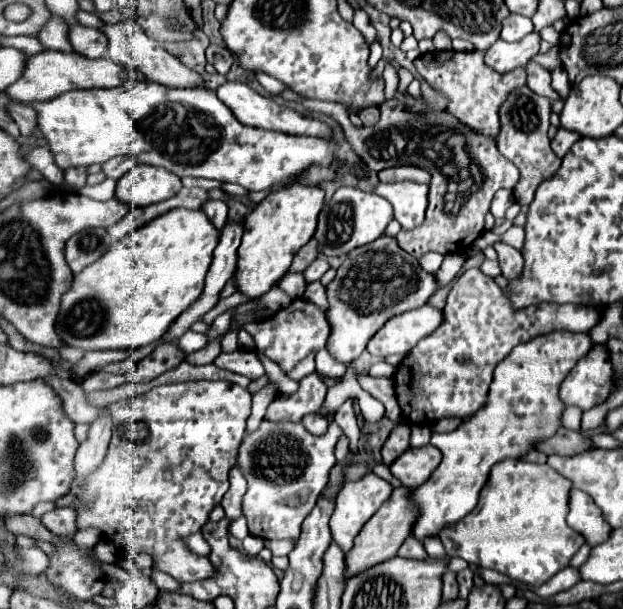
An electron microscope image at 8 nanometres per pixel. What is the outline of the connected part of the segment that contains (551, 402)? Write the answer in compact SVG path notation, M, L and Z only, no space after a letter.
M568 330L542 334L516 346L496 366L488 400L482 410L464 420L454 432L432 432L430 444L442 452L442 462L424 484L410 490L410 502L416 504L414 538L422 542L424 538L438 536L446 526L452 526L470 514L478 502L478 492L486 484L488 472L496 462L520 458L532 450L538 440L550 438L562 426L565 404L558 396L558 388L574 364L594 346L590 334L570 334Z

